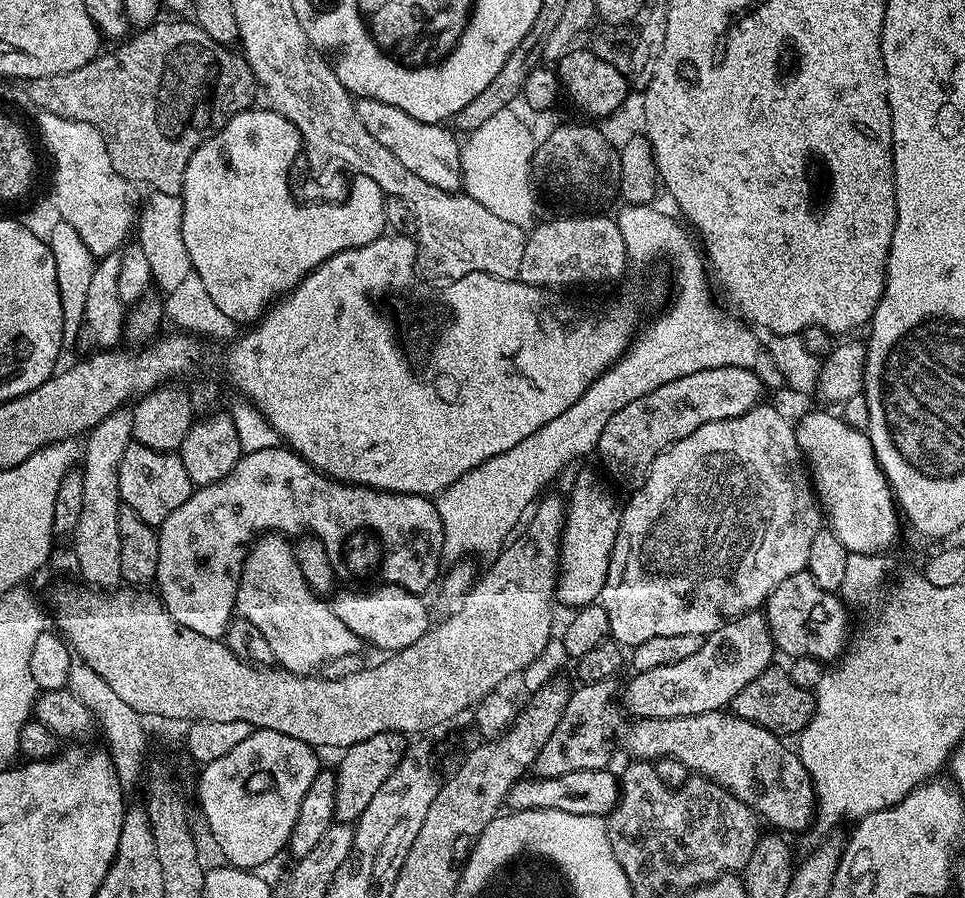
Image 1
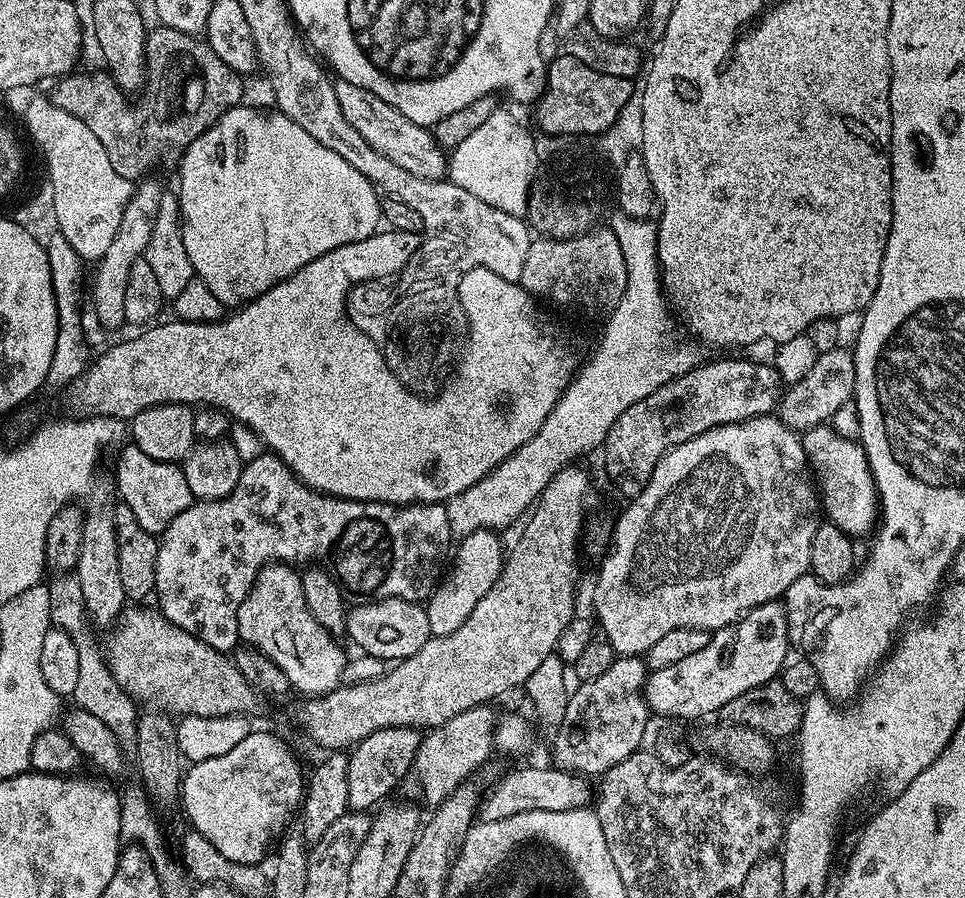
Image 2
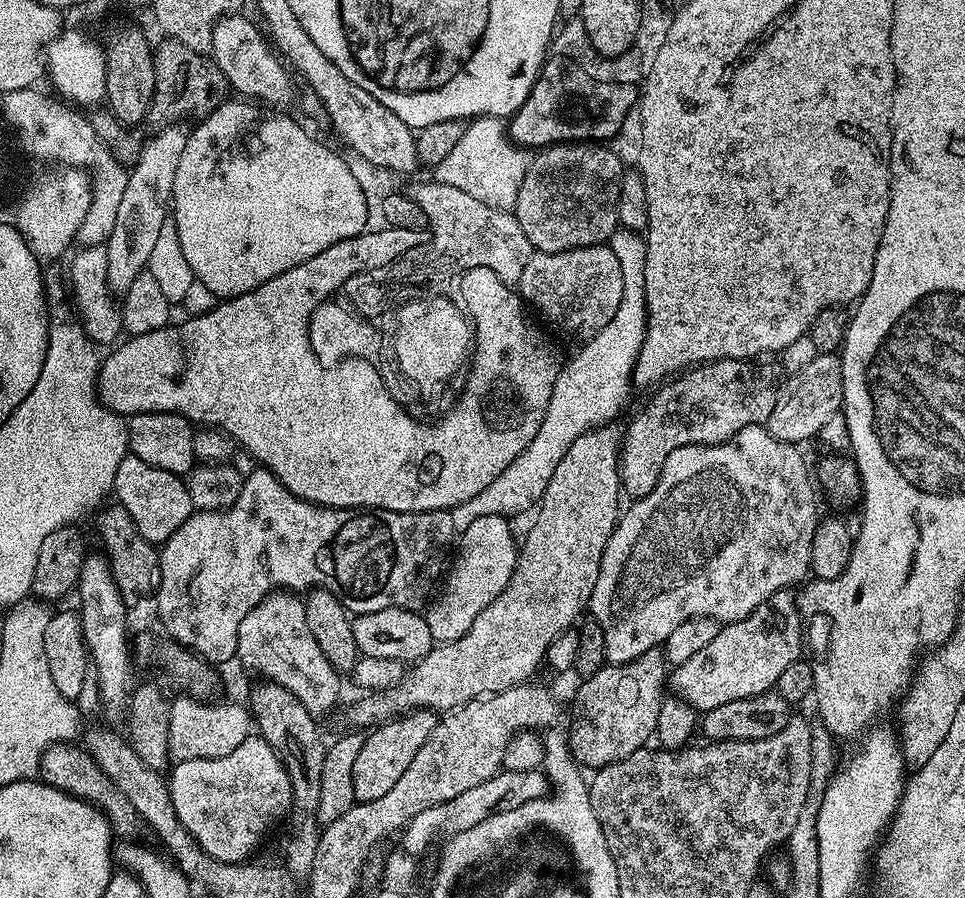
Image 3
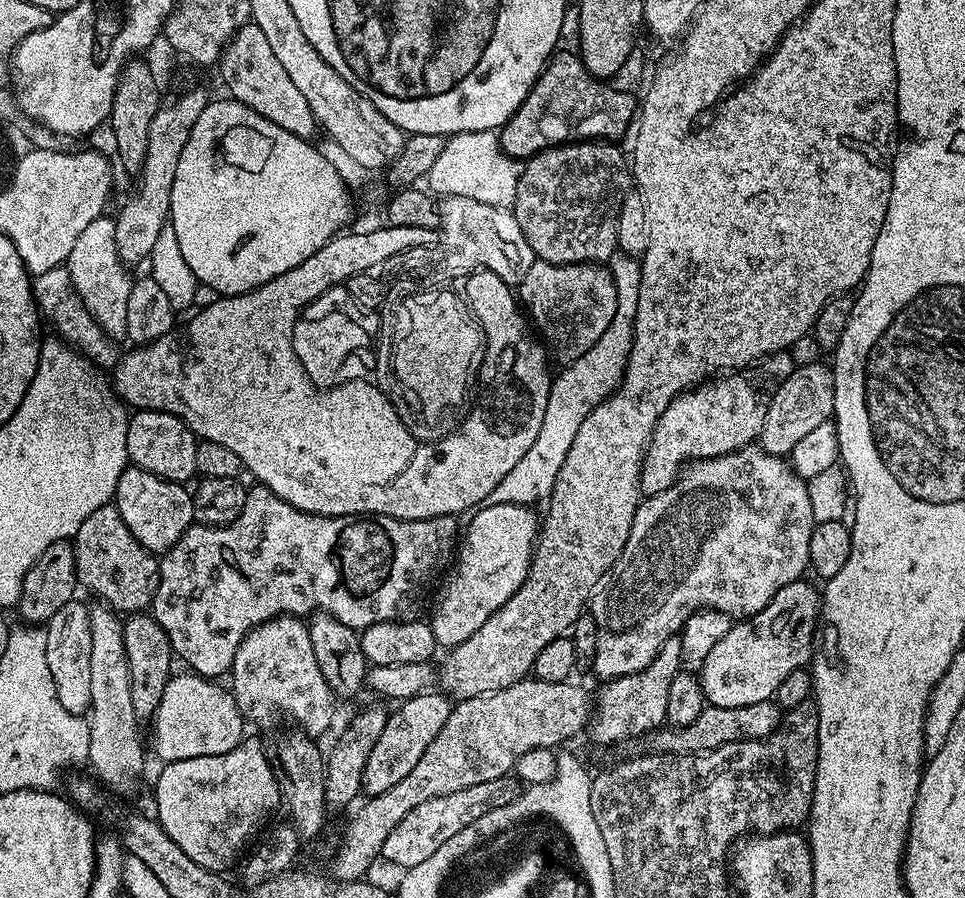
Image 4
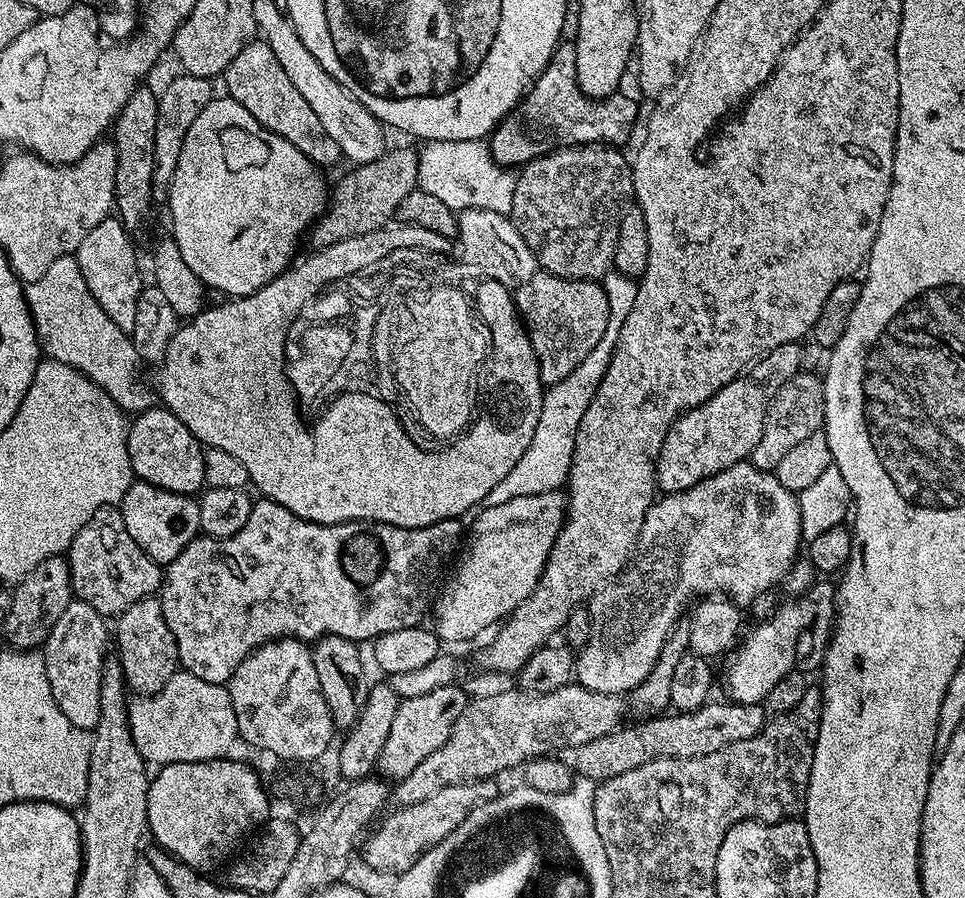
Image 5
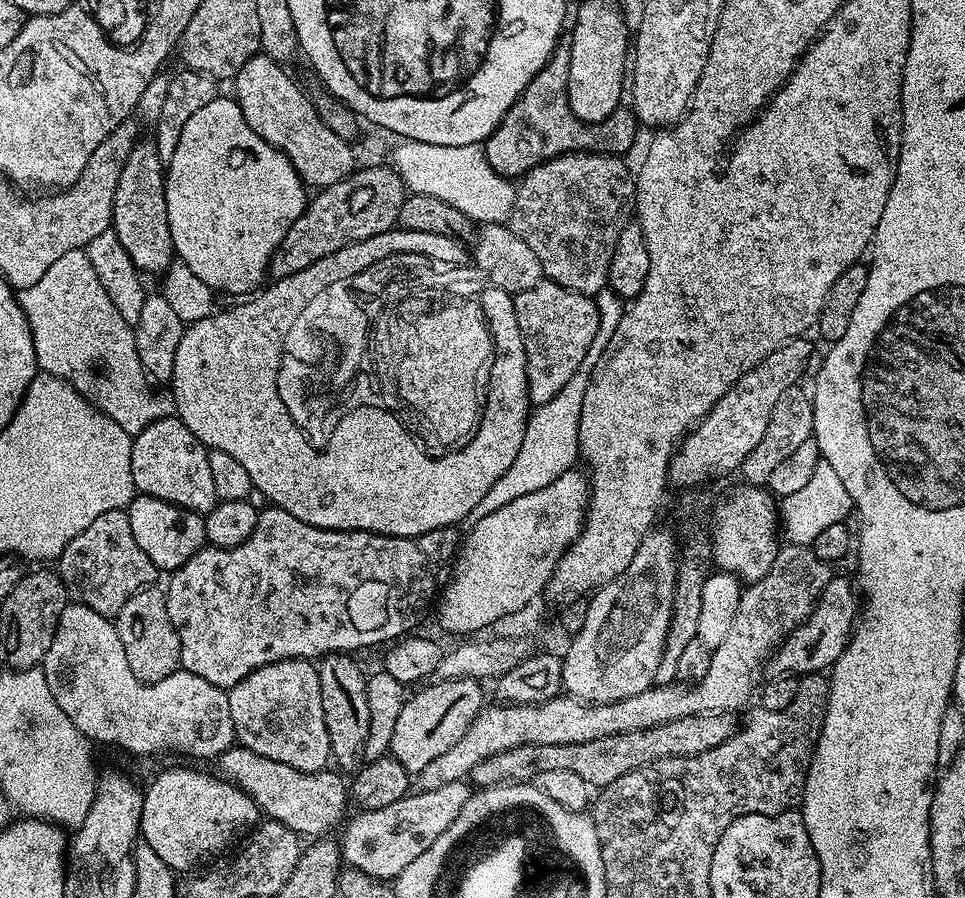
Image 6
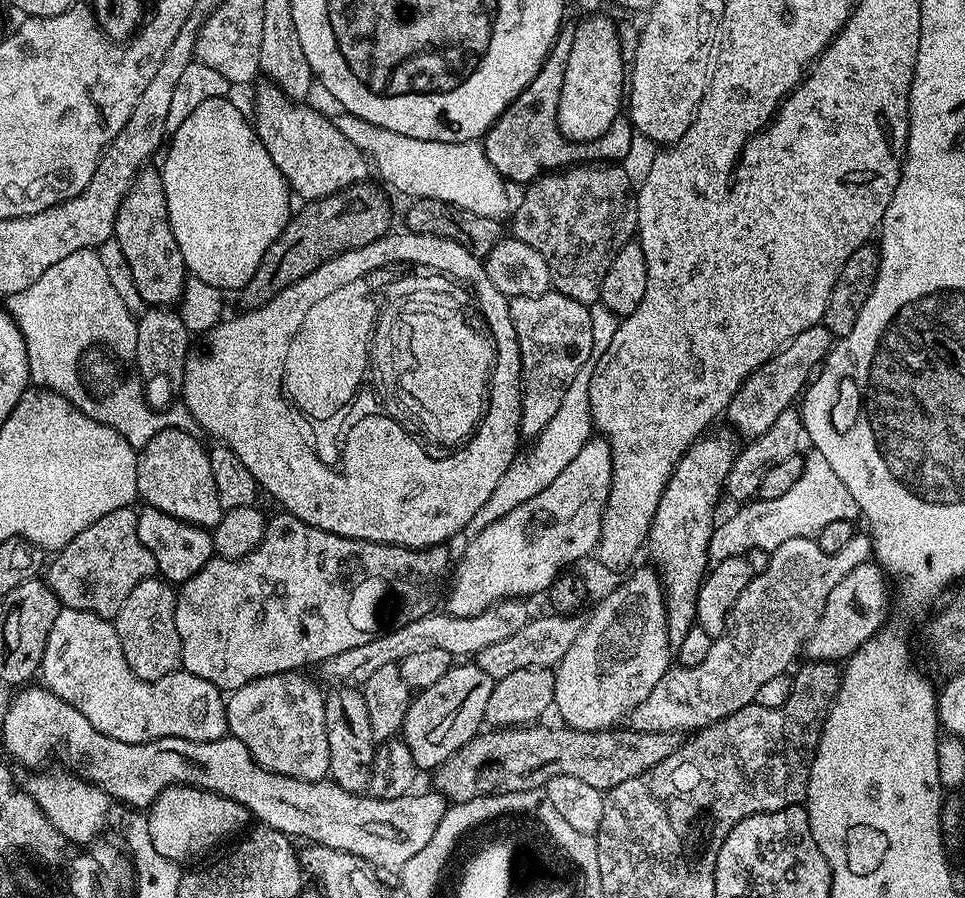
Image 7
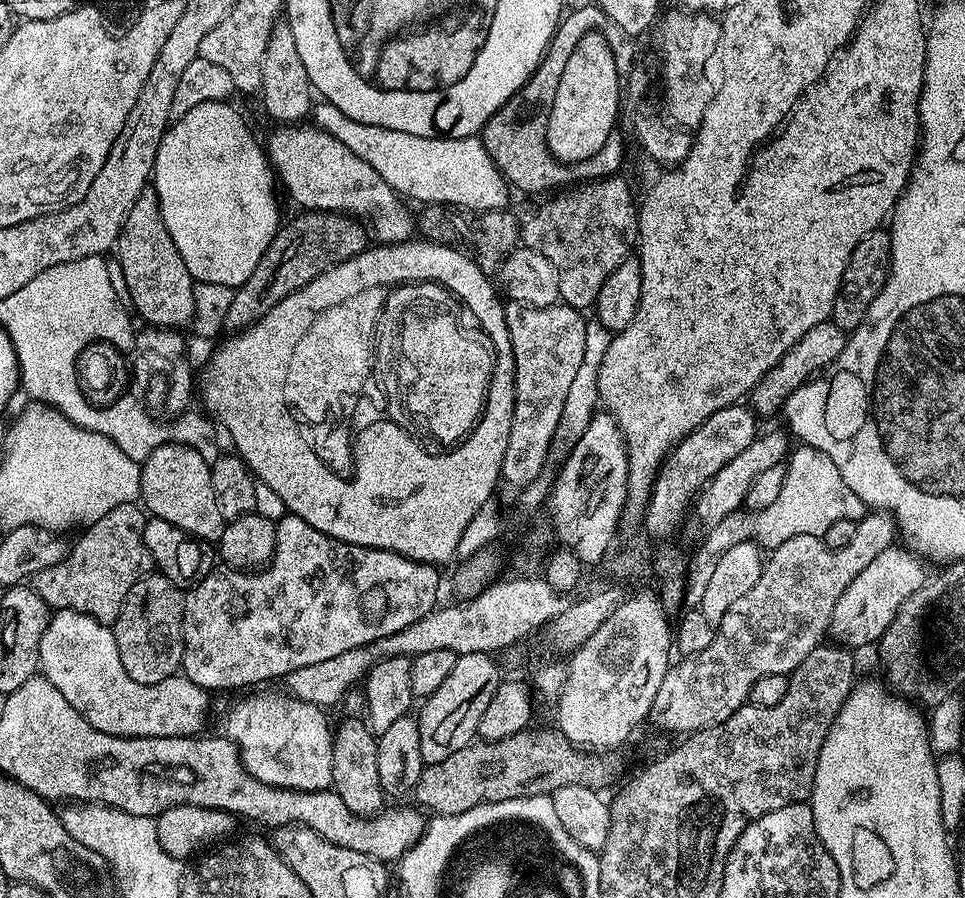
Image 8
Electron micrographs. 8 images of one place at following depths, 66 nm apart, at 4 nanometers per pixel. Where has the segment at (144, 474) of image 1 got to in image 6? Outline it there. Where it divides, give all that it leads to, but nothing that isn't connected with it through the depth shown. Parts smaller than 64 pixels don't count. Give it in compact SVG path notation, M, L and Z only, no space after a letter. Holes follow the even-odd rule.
M133 496L126 509L130 518L130 531L134 533L138 546L142 546L146 558L154 562L154 566L161 573L171 574L181 568L199 548L206 544L206 526L204 516L198 512L191 512L179 508L177 504L166 502L162 498L153 496Z

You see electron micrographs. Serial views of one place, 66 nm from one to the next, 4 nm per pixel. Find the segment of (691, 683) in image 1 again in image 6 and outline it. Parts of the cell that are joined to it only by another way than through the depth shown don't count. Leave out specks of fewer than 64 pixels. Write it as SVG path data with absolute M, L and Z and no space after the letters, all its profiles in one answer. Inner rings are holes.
M833 575L811 614L789 636L784 637L782 643L775 649L775 671L780 674L807 674L809 672L823 673L831 669L844 647L847 646L848 639L852 637L857 623L858 592L853 581L851 584L844 576Z

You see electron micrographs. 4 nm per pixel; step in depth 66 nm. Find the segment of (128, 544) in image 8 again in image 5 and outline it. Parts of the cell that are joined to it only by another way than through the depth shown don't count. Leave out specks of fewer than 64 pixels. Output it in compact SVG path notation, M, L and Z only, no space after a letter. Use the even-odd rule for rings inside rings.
M119 507L94 510L94 518L78 530L66 553L75 599L86 602L105 618L119 618L134 602L156 596L162 583L161 565L155 564L130 538Z

